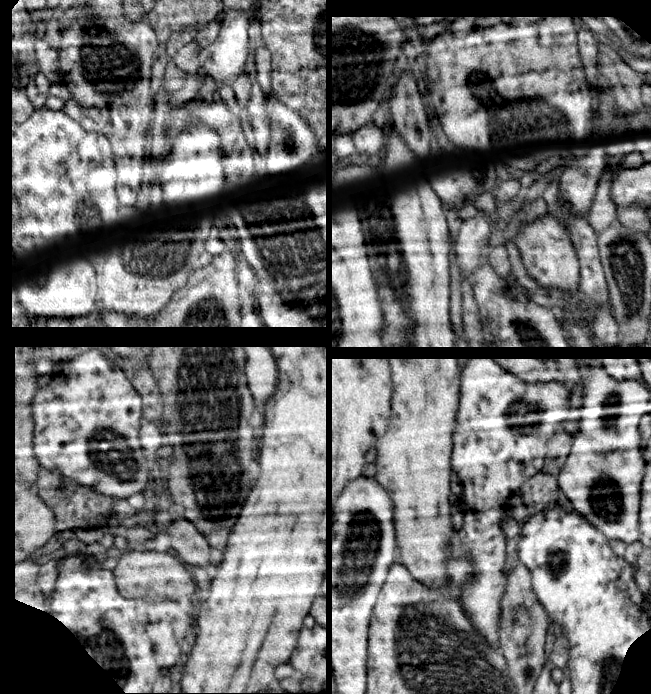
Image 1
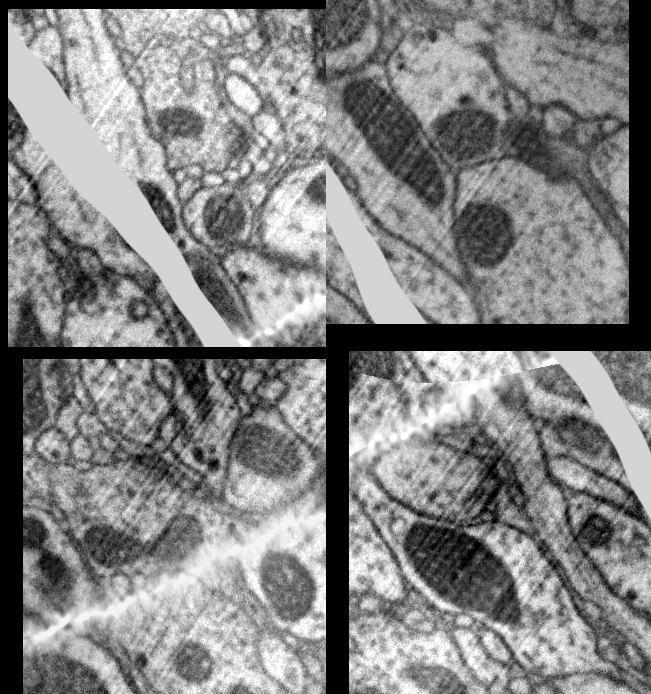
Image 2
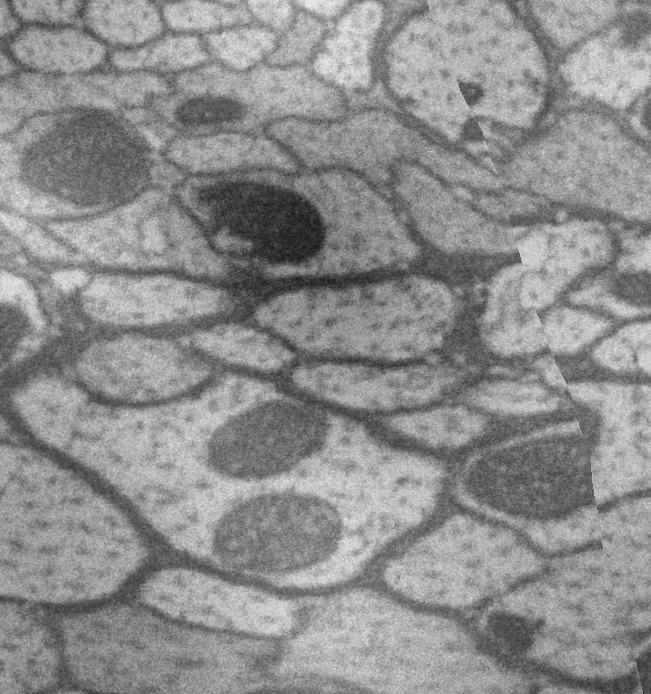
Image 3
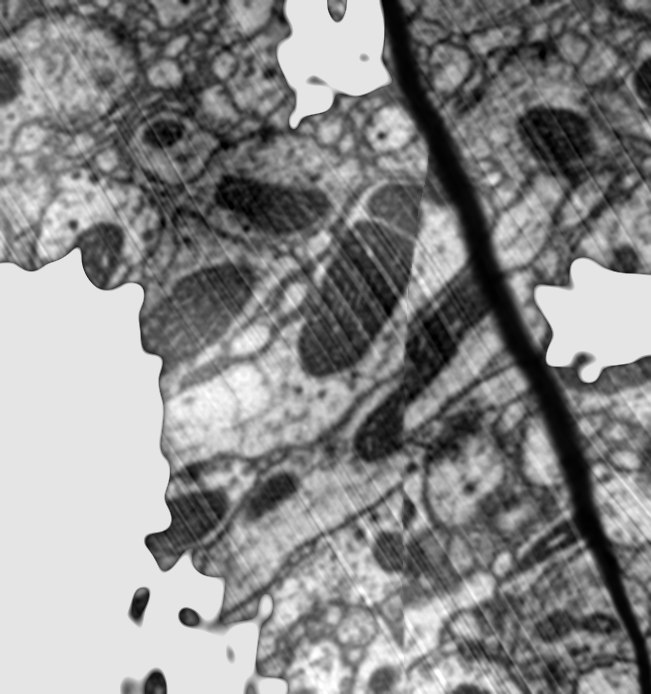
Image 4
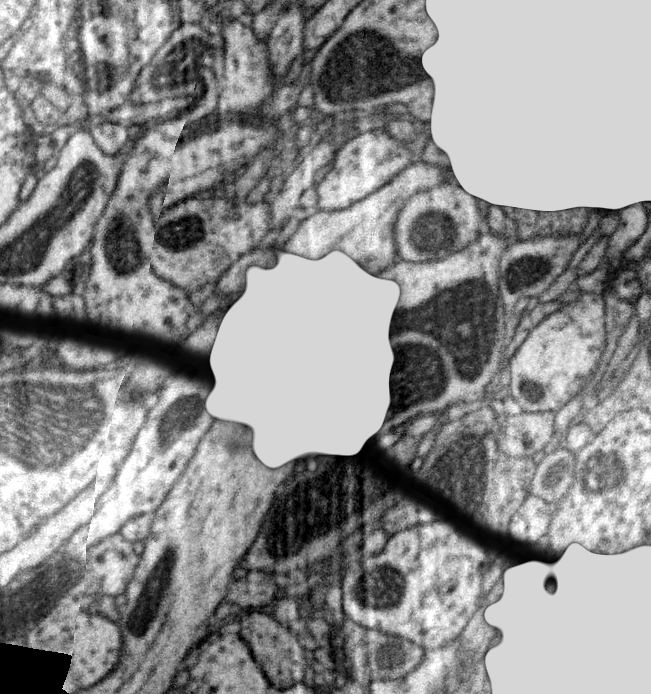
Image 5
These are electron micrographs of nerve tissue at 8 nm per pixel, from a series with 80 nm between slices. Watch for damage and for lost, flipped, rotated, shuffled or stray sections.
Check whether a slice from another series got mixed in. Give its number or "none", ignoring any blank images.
3

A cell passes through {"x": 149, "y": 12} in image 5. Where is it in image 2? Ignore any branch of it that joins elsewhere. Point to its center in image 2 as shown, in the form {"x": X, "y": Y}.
{"x": 424, "y": 672}

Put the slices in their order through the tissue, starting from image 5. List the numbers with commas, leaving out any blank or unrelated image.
5, 1, 4, 2

